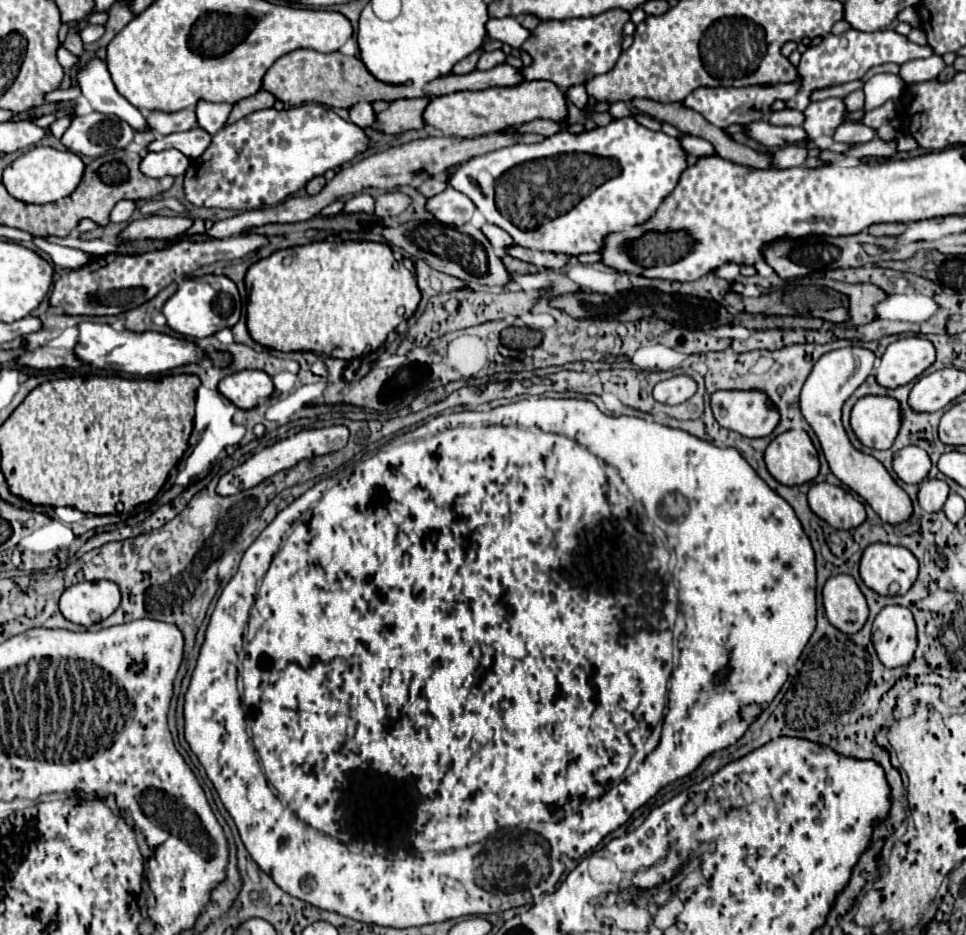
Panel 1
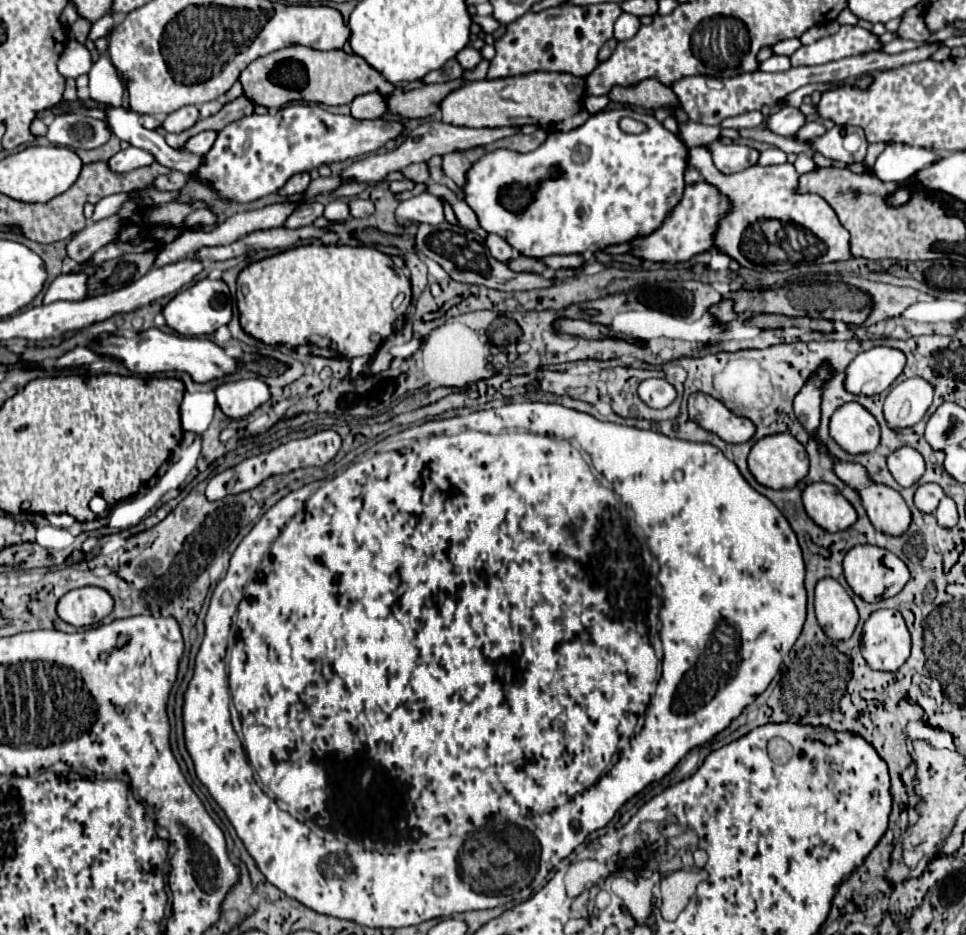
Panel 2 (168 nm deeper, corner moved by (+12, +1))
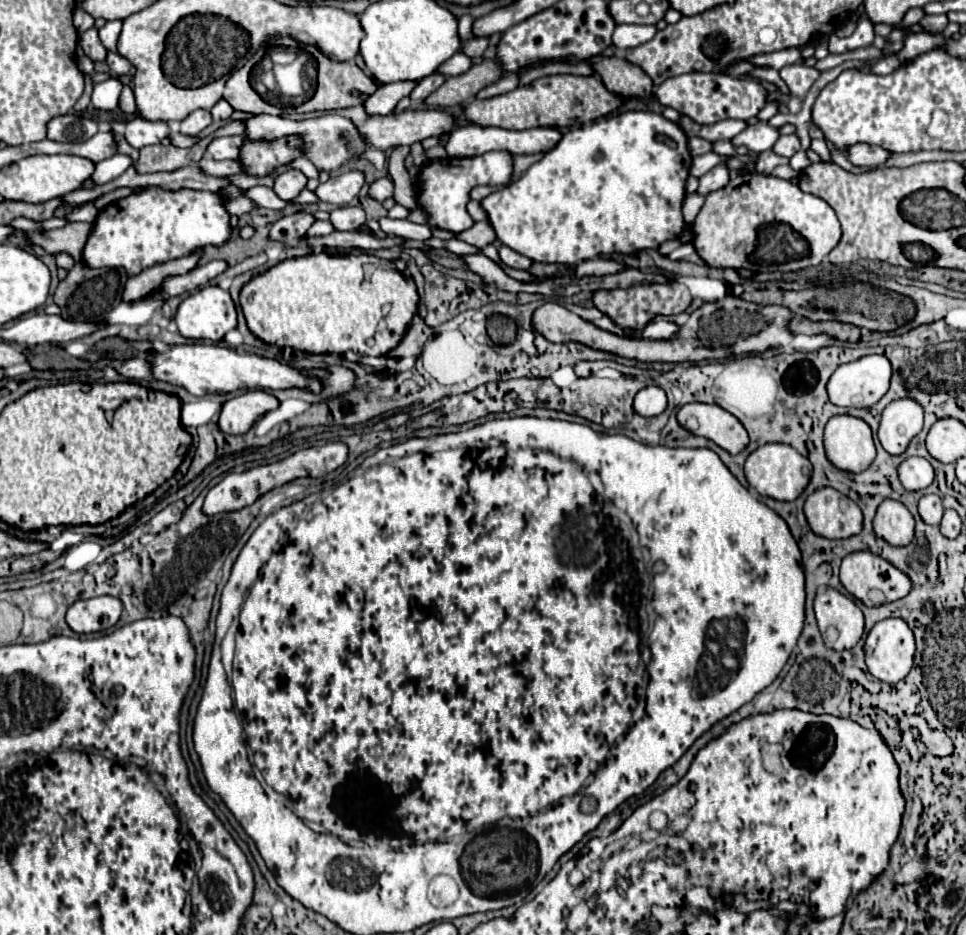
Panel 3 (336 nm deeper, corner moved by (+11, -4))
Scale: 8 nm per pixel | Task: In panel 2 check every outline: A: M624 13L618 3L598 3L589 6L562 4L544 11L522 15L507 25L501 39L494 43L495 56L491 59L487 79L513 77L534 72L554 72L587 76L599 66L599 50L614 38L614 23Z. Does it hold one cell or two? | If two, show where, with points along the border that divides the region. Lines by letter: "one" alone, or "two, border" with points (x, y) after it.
A: one

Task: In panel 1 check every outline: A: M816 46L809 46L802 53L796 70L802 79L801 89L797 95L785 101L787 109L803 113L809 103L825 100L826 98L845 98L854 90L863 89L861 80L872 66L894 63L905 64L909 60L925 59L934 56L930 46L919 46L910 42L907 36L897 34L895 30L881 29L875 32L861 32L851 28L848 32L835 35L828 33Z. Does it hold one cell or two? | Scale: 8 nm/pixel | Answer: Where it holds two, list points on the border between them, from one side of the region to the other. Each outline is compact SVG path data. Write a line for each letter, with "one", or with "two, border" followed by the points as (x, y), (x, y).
A: two, border (860, 79), (853, 79), (838, 85), (821, 87), (814, 90), (810, 95), (811, 101)

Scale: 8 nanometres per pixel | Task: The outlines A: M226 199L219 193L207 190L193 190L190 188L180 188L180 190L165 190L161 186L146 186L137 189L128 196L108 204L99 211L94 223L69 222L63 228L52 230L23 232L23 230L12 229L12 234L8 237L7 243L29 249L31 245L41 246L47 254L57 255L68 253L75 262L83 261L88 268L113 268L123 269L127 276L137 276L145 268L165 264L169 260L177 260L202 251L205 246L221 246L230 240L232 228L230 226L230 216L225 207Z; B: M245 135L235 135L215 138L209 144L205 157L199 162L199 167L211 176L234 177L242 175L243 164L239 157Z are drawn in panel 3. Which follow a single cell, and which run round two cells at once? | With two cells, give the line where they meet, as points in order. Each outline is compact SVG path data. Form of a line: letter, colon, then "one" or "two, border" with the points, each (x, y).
A: two, border (93, 224), (81, 250), (82, 260)
B: two, border (206, 156), (217, 160), (226, 158), (238, 159)

